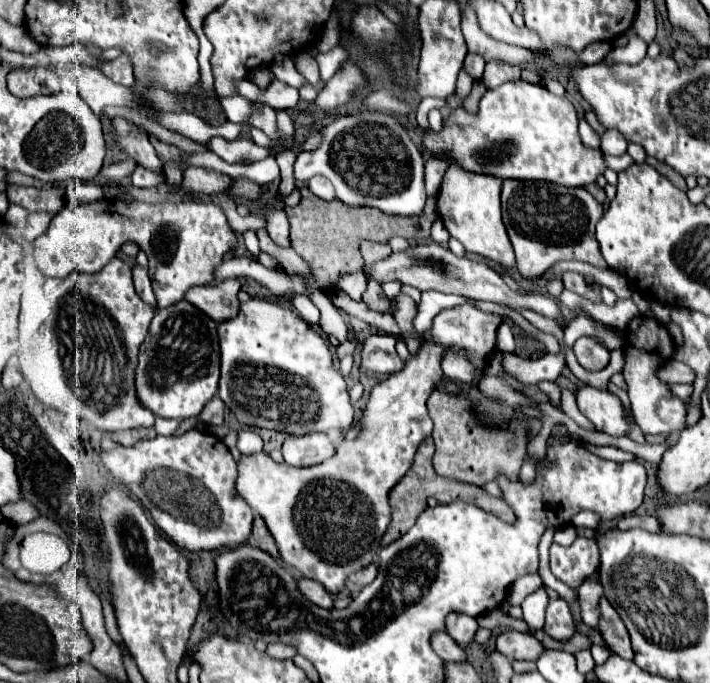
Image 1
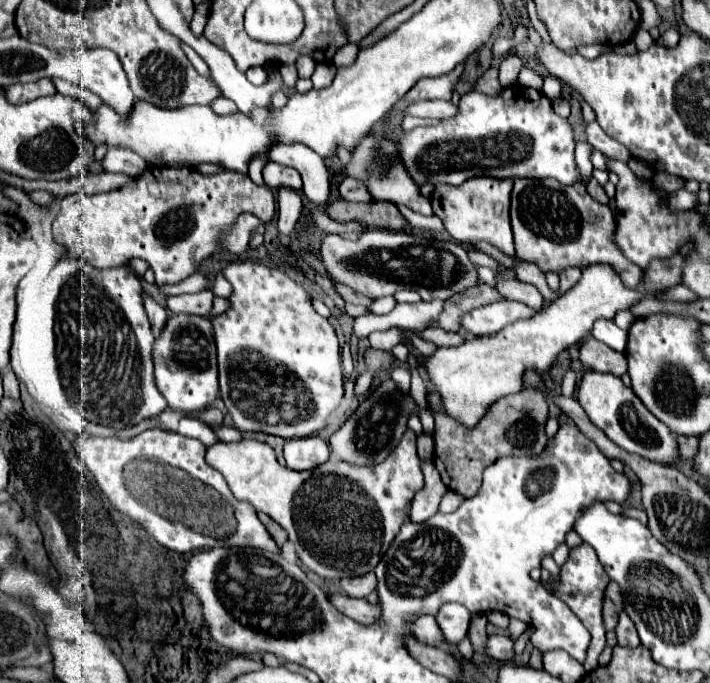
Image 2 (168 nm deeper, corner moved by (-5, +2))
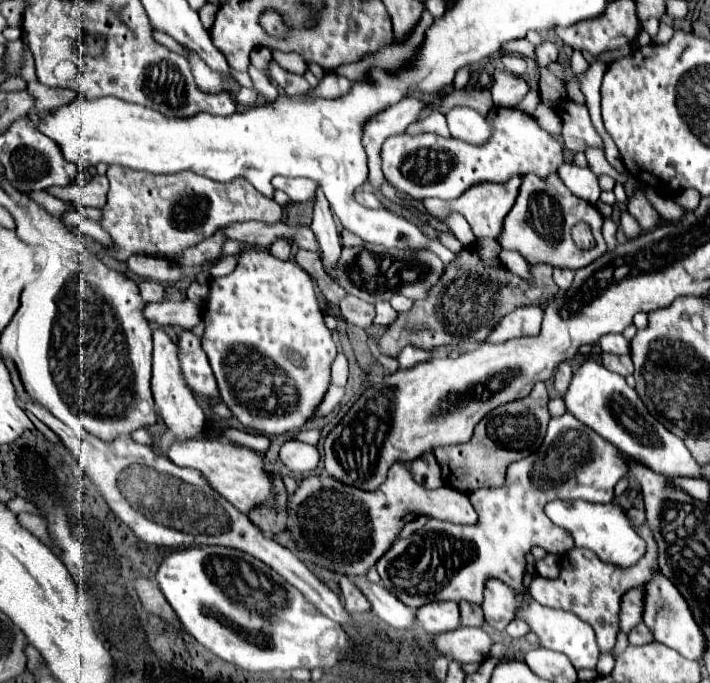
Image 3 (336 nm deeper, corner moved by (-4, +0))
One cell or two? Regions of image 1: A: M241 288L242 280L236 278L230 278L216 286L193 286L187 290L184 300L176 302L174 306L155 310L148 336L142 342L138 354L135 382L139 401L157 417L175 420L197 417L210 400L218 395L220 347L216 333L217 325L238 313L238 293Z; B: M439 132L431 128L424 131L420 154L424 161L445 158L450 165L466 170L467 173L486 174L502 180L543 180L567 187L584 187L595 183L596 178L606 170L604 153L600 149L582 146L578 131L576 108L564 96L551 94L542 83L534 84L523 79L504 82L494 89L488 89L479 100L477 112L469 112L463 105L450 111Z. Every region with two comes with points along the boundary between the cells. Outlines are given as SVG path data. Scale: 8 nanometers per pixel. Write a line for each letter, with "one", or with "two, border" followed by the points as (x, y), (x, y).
A: two, border (183, 300), (192, 304), (217, 323)
B: one

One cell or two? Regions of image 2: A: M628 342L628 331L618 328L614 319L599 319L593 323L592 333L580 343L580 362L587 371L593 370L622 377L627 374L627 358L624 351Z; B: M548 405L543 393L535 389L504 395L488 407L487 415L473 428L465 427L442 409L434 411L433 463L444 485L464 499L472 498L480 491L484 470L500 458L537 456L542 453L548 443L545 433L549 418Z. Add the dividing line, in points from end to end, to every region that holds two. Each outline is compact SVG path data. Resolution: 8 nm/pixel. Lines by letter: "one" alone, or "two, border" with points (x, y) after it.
A: two, border (590, 335), (607, 345), (623, 353)
B: one

